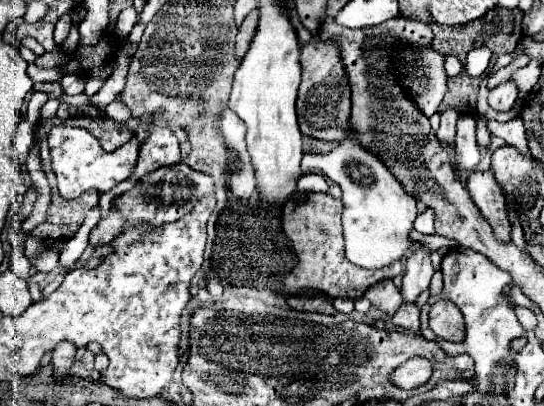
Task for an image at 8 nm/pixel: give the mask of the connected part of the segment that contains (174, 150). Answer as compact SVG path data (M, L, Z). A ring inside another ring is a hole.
M149 125L147 139L141 143L139 161L137 161L137 169L134 174L111 191L100 194L98 206L101 219L106 218L111 212L114 197L133 188L143 175L153 173L159 167L171 167L177 163L181 163L181 147L179 147L175 133L159 125Z

